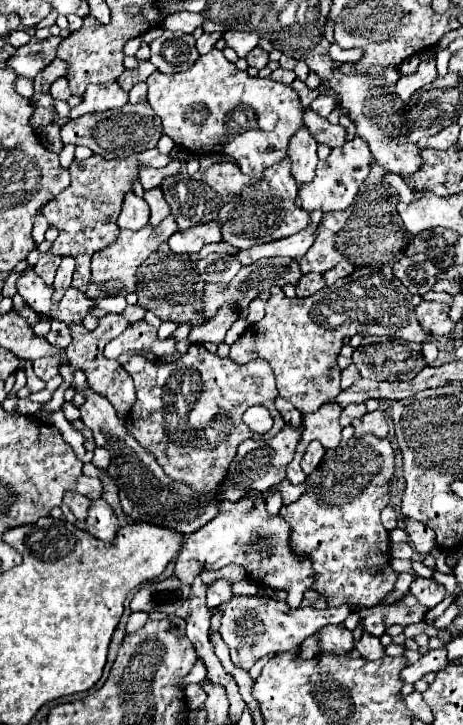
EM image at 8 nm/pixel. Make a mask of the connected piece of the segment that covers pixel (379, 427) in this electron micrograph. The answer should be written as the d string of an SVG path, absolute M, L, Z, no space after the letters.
M382 410L376 412L366 412L364 416L356 418L352 422L354 428L354 436L360 434L374 434L376 438L386 438L388 434L388 424L386 424L386 414Z

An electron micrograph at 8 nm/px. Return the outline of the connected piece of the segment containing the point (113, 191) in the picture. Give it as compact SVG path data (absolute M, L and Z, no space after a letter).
M156 148L130 154L128 158L116 158L106 160L102 156L90 156L82 162L70 164L70 176L72 184L62 190L56 198L48 200L42 206L42 216L48 220L50 226L58 228L58 238L52 244L52 254L58 256L74 256L76 258L76 270L72 286L80 292L86 292L88 280L90 280L90 258L94 252L108 248L112 242L116 242L120 228L116 224L118 214L122 210L122 202L126 192L132 190L132 184L138 180L138 174L142 166L146 168L162 168L170 162L170 156L160 154Z

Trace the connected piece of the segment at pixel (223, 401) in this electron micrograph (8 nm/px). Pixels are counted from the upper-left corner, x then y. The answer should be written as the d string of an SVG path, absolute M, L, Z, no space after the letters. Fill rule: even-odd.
M190 346L188 352L172 364L150 364L150 360L144 356L132 356L130 362L124 364L124 368L130 374L134 368L134 378L136 378L134 380L136 382L136 402L126 418L128 434L134 436L138 440L138 444L156 458L156 462L164 468L164 472L172 480L190 486L192 492L196 492L196 494L210 492L212 496L218 496L224 486L224 480L228 476L228 468L236 454L238 444L248 438L252 438L252 440L260 438L260 434L252 432L242 422L242 414L246 408L262 404L268 410L272 410L274 426L268 434L264 434L264 440L272 438L284 426L284 418L274 408L274 398L278 396L278 390L276 390L274 374L272 374L268 362L252 360L248 364L236 364L230 358L220 358L218 354L210 354L204 346ZM178 362L190 362L190 372L182 370L178 366Z

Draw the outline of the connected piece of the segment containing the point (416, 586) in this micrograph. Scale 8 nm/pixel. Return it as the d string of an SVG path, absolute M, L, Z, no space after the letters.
M418 576L410 586L410 594L414 594L420 604L434 608L446 596L446 588L432 578L420 578Z

